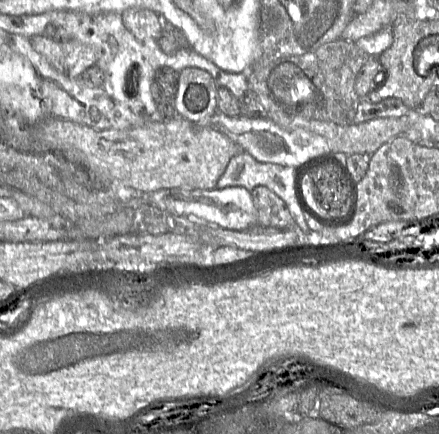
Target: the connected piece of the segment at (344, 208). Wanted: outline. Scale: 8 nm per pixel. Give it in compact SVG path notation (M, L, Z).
M321 163L307 171L301 180L307 204L325 218L343 217L355 208L355 184L334 163Z

